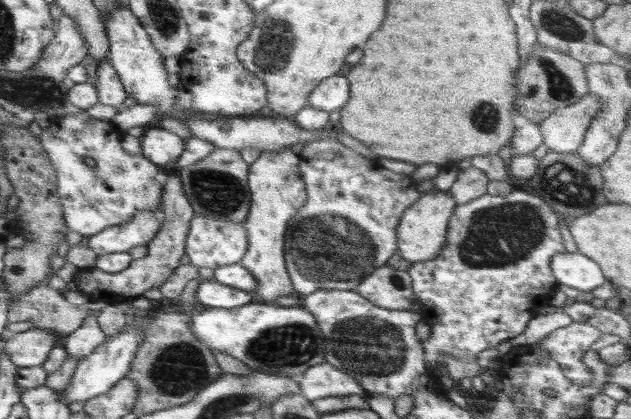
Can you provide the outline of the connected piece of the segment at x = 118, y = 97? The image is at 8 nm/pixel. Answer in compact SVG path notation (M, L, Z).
M101 61L96 68L96 74L94 86L99 94L100 104L122 109L130 102L125 87L109 61Z

